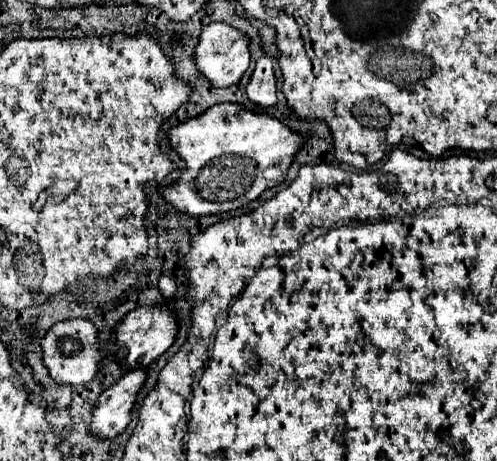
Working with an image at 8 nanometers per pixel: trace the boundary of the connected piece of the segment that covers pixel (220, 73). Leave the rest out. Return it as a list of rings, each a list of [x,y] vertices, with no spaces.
[[[210,23],[204,27],[200,41],[194,49],[194,61],[198,71],[214,85],[214,87],[230,87],[242,79],[250,65],[250,51],[248,51],[248,37],[226,25],[226,23]]]

